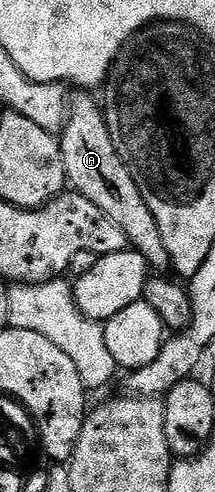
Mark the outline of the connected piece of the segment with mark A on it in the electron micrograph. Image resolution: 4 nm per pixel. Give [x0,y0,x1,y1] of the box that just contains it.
[59,90,171,271]

